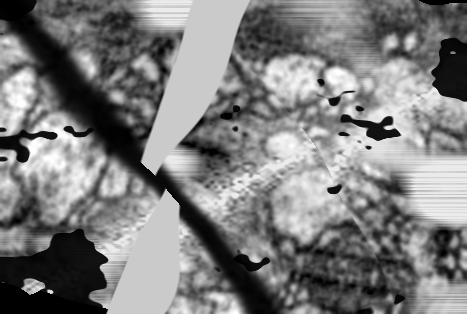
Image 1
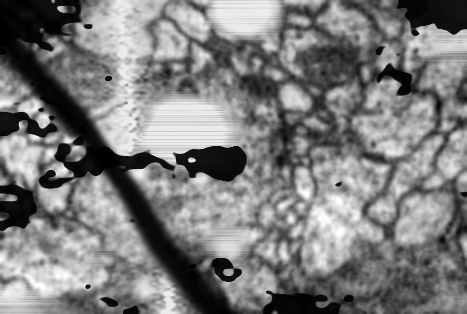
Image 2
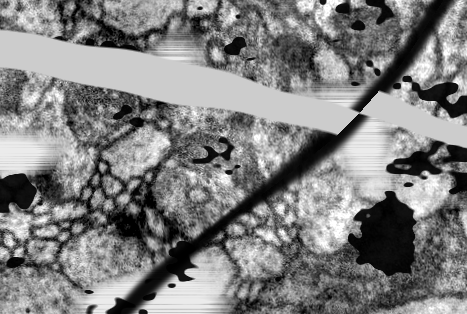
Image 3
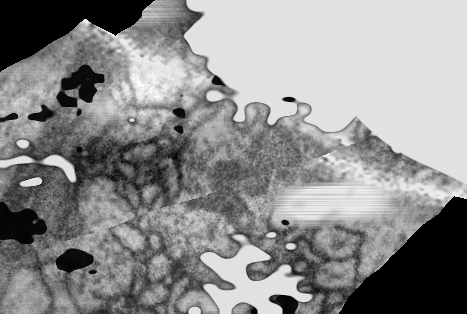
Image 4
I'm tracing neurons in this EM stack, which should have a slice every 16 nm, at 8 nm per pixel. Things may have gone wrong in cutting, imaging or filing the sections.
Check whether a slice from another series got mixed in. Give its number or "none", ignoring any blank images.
none

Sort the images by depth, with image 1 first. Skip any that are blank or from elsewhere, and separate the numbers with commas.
1, 4, 3, 2

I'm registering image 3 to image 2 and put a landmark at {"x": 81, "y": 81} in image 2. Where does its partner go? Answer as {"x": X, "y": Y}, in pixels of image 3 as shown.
{"x": 108, "y": 98}

